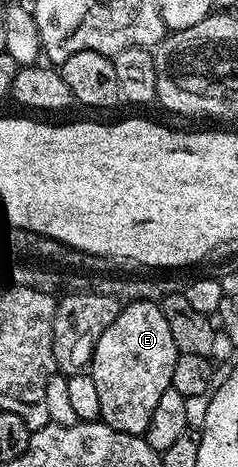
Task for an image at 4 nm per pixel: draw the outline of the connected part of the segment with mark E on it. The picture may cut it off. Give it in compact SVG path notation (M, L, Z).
M153 300L123 303L116 322L100 334L88 369L100 397L101 423L124 434L142 436L146 433L160 394L171 388L172 370L176 370L179 355L161 303Z

